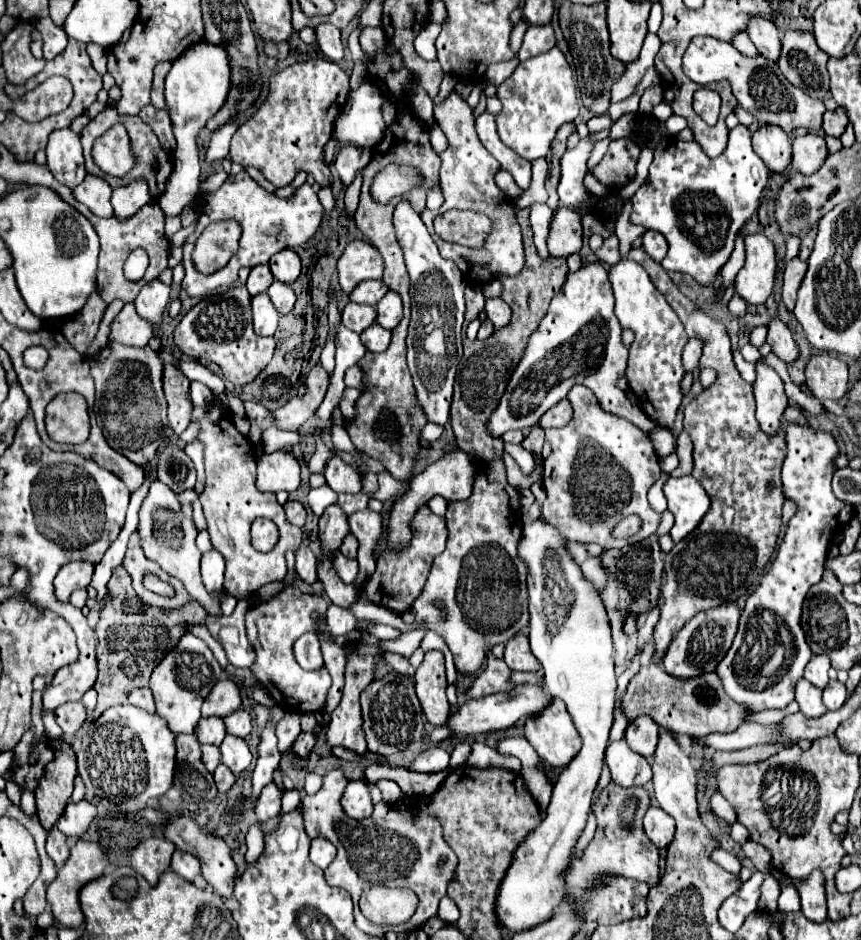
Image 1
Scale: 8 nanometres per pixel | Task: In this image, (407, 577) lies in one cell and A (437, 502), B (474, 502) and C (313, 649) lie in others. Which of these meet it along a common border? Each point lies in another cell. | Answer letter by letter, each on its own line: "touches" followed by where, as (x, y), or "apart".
A: touches (433, 512)
B: touches (433, 559)
C: apart

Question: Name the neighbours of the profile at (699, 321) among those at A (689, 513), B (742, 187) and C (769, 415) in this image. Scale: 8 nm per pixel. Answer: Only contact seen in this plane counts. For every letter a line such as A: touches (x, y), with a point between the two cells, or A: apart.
A: touches (705, 513)
B: touches (664, 268)
C: touches (758, 420)

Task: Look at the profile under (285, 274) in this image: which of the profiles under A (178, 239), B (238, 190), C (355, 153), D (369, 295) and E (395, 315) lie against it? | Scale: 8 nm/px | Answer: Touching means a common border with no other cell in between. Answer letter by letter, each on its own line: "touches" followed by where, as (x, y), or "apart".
A: apart
B: touches (279, 251)
C: apart
D: apart
E: apart

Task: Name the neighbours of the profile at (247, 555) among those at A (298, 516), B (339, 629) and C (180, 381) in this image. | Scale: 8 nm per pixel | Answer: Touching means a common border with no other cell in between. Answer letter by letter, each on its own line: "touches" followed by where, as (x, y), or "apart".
A: touches (288, 519)
B: apart
C: touches (191, 412)

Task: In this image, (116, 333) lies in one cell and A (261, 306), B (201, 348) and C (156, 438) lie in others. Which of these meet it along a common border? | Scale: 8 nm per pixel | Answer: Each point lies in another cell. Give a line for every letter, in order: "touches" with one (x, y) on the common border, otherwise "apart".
A: apart
B: apart
C: touches (127, 345)

